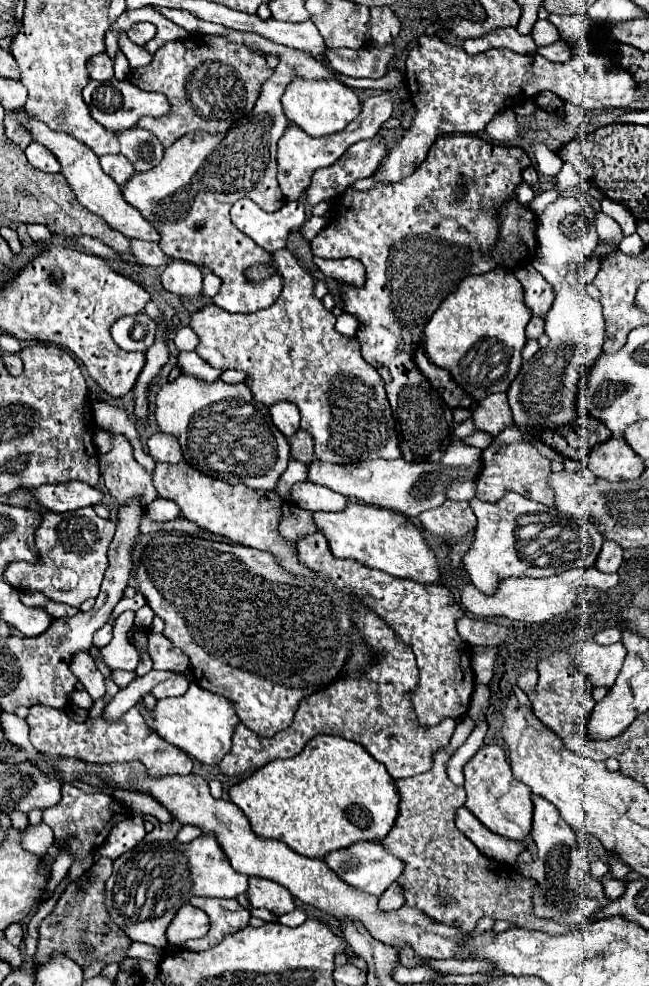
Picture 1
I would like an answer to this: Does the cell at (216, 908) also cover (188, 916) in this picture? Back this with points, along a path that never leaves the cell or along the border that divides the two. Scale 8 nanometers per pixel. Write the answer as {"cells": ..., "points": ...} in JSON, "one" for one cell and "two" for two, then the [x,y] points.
{"cells":"two","points":[[181,947],[188,941],[204,937],[209,931],[208,914],[202,911],[202,909],[188,904]]}

